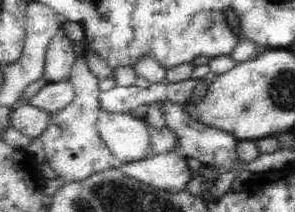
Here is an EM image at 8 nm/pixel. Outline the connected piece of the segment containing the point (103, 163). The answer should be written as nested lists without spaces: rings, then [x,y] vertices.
[[[78,57],[73,63],[69,81],[75,89],[72,103],[51,115],[48,125],[39,137],[44,143],[46,157],[44,161],[54,168],[57,177],[61,177],[64,184],[80,181],[98,171],[112,168],[110,159],[113,157],[98,133],[97,119],[100,108],[98,97],[102,90],[98,86],[98,77],[94,76],[94,72],[88,67],[85,57]]]

